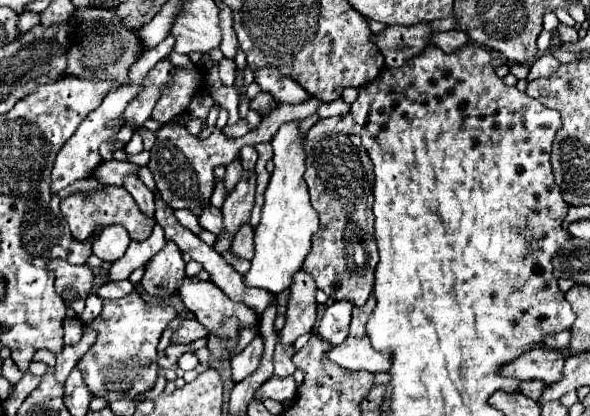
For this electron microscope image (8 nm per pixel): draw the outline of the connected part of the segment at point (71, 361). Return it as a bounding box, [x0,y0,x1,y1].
[54,327,96,383]

